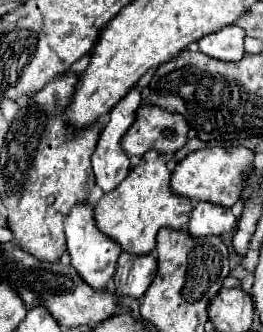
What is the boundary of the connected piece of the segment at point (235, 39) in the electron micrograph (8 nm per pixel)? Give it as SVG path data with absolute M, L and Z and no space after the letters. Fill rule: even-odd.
M227 25L211 35L205 35L205 39L199 39L199 49L209 55L217 57L221 61L241 61L245 55L243 49L245 31L237 25Z

